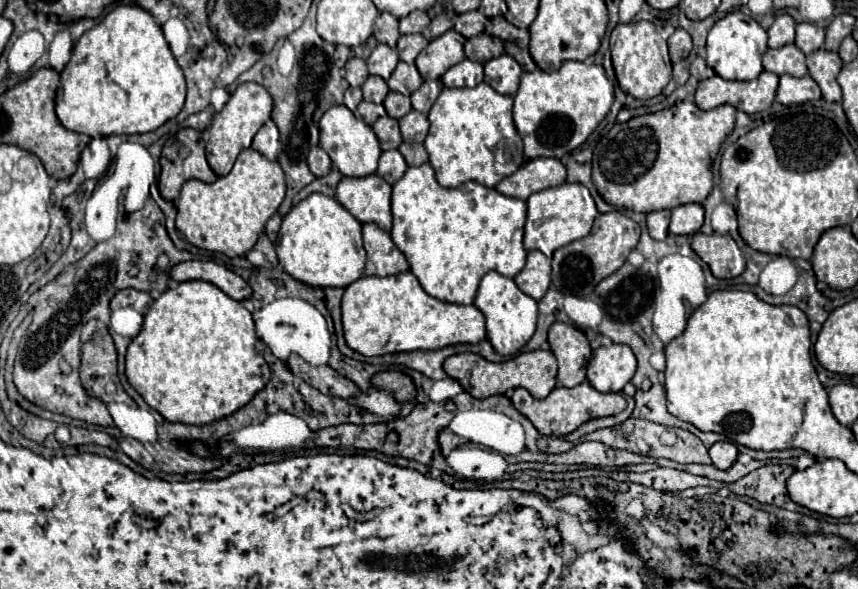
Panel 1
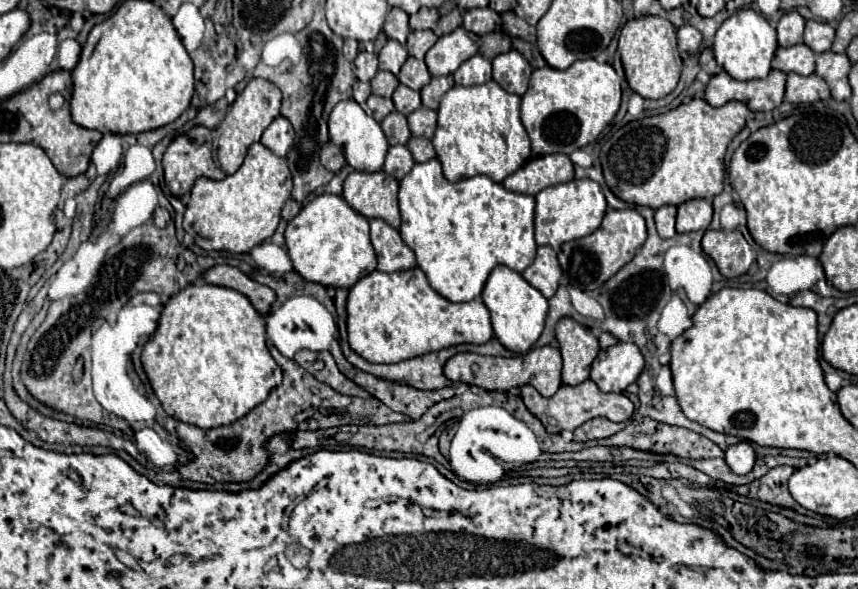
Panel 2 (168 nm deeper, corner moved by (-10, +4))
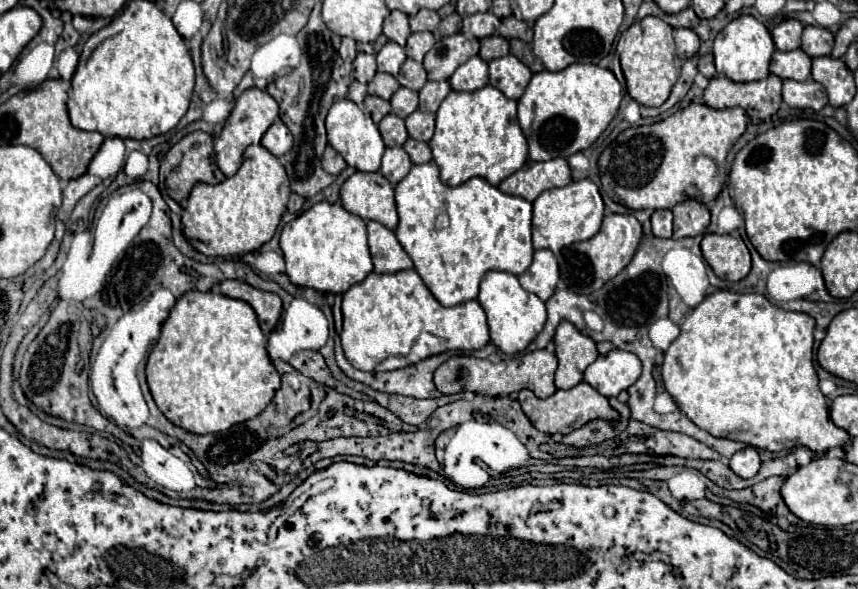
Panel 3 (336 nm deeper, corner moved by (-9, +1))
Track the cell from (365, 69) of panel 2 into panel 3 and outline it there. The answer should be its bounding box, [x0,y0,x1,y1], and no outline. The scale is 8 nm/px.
[353,52,377,84]

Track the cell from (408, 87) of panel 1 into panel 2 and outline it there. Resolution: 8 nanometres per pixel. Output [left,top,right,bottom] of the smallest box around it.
[398,57,430,91]

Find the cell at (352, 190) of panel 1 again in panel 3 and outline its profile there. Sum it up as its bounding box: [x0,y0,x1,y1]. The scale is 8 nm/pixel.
[341,172,399,230]

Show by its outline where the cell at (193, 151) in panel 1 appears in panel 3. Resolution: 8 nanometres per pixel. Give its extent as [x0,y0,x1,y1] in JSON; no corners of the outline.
[161,132,225,202]

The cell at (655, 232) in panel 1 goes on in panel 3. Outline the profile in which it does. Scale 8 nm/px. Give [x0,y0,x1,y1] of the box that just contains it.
[651,210,673,238]

